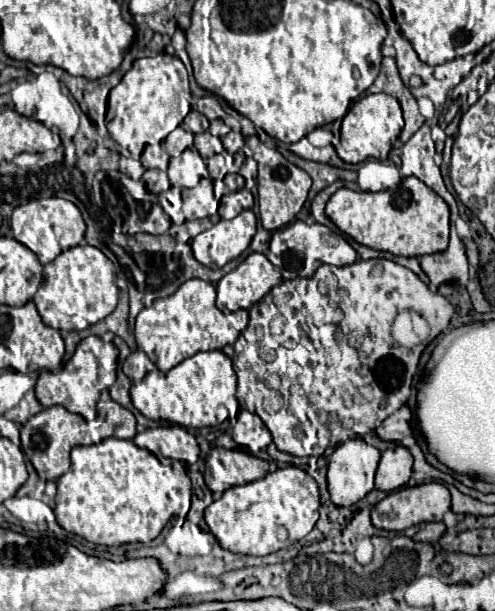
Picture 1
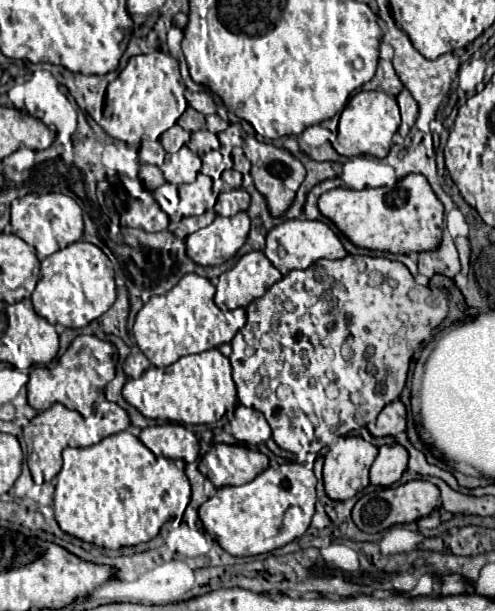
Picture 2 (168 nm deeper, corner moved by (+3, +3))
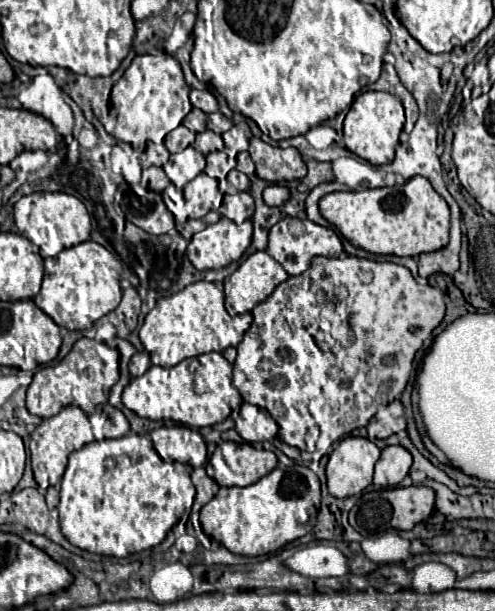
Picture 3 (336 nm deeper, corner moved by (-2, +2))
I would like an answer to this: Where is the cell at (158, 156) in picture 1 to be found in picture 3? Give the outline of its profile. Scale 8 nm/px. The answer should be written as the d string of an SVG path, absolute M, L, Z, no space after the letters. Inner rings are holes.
M163 139L163 145L155 145L153 141L147 141L146 149L143 153L141 153L141 165L143 165L143 167L150 167L150 166L163 167L169 161L169 157L170 153L165 147L164 139Z

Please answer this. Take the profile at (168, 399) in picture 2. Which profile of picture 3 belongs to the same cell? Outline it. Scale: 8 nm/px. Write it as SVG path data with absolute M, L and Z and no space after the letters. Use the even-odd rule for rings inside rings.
M205 353L181 361L171 369L151 365L145 375L133 377L131 383L123 389L123 405L137 413L143 419L151 421L175 421L187 427L212 427L225 421L233 411L240 409L243 399L233 385L233 365L221 353Z

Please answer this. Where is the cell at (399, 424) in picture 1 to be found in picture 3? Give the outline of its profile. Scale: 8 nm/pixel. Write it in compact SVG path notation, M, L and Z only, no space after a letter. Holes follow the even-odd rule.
M400 400L389 403L385 409L381 409L367 425L369 439L385 439L389 435L404 431L407 428L403 405Z

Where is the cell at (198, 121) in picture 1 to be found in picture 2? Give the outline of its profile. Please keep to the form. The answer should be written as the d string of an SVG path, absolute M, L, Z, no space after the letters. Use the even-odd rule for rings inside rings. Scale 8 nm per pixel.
M188 107L177 121L177 124L180 124L182 128L189 132L196 132L204 128L205 117L192 107Z

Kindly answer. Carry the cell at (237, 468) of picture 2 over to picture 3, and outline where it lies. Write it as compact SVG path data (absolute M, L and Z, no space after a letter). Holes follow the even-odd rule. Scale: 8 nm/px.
M225 441L208 459L206 473L221 487L247 487L277 467L273 451L255 449L251 443Z

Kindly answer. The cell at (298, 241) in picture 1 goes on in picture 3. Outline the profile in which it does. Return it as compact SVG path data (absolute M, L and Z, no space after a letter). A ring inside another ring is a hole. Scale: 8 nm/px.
M283 217L279 223L275 223L269 231L269 247L267 253L283 265L283 269L289 275L301 275L305 269L309 269L311 259L317 255L323 257L341 257L343 245L337 233L329 227L321 227L309 219L297 219L297 217Z

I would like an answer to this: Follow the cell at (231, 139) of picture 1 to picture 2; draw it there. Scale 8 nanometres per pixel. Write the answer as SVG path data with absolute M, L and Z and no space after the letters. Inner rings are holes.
M231 124L225 131L218 134L218 139L226 150L232 150L234 146L241 145L243 142L241 125Z

